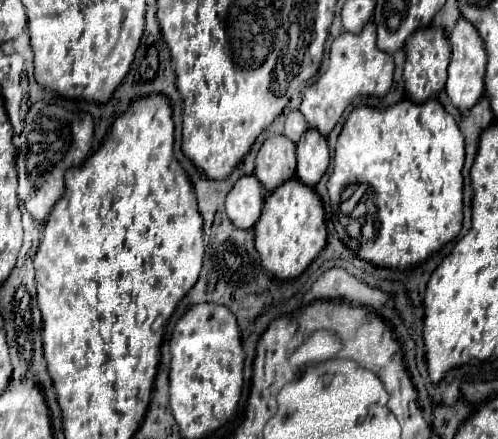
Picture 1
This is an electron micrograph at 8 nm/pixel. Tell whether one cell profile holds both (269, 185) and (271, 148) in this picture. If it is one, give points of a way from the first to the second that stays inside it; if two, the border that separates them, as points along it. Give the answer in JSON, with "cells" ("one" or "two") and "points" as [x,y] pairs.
{"cells":"one","points":[[274,172]]}

